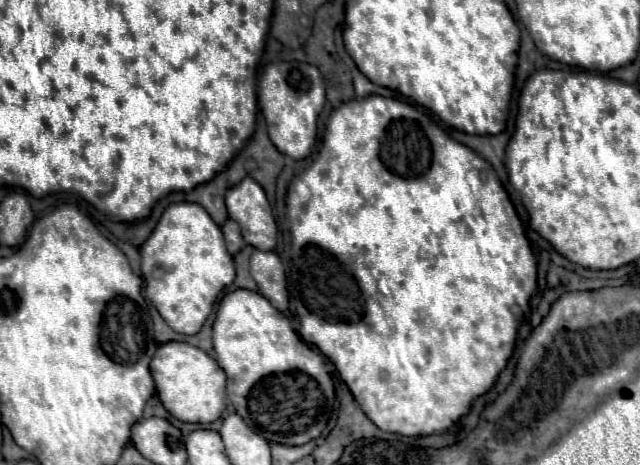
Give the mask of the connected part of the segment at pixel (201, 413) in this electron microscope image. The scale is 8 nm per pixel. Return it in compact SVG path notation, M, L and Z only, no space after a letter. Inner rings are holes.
M185 342L161 344L151 360L151 374L163 406L181 422L215 422L225 410L225 372L201 348Z

